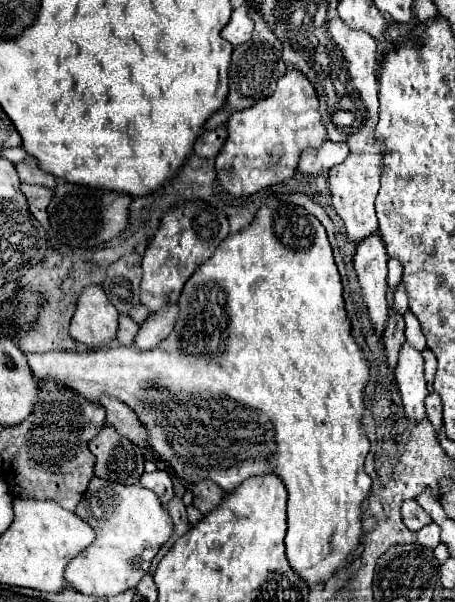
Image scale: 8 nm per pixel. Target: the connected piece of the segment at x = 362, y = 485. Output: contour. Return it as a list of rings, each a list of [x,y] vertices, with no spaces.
[[[280,203],[276,207],[264,205],[258,209],[254,221],[242,229],[240,233],[234,233],[226,237],[214,251],[214,255],[202,263],[194,275],[186,281],[180,301],[180,321],[176,321],[174,331],[164,339],[162,345],[154,347],[152,351],[134,351],[132,347],[112,347],[112,349],[100,349],[90,353],[66,353],[66,351],[50,351],[50,353],[30,353],[28,367],[34,373],[34,377],[42,379],[58,379],[66,383],[68,387],[74,387],[80,395],[86,399],[92,399],[94,403],[102,393],[108,393],[120,401],[124,401],[130,409],[136,411],[140,423],[148,431],[148,443],[154,449],[154,453],[168,461],[168,465],[174,469],[174,473],[184,481],[204,481],[210,479],[218,483],[226,493],[234,491],[244,479],[252,475],[262,473],[276,473],[284,481],[288,489],[287,500],[287,524],[286,553],[290,565],[294,565],[294,571],[306,579],[308,585],[314,583],[326,583],[332,573],[346,565],[346,557],[350,551],[356,549],[362,537],[362,501],[366,499],[370,491],[370,477],[364,473],[364,459],[370,451],[370,441],[360,429],[360,419],[364,413],[364,385],[368,383],[368,363],[362,355],[362,349],[354,343],[350,335],[350,321],[346,317],[344,299],[342,299],[342,283],[340,275],[336,273],[336,263],[332,257],[332,247],[328,243],[326,231],[320,225],[316,217],[312,217],[306,209],[292,205],[292,203]]]

